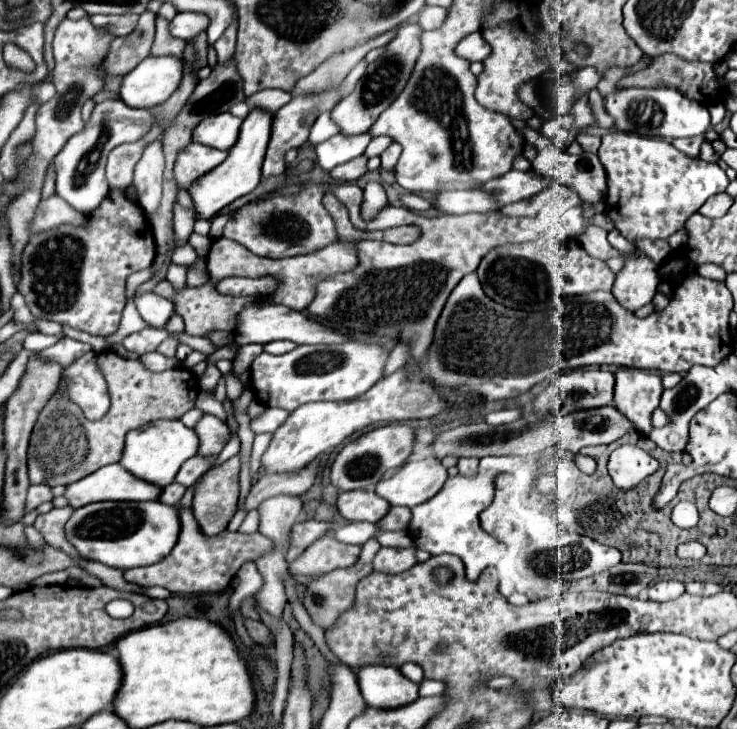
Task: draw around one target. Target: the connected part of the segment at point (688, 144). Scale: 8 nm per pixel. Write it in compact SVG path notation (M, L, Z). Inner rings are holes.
M704 135L700 137L694 137L694 139L674 139L672 145L676 149L680 149L682 153L690 155L690 157L698 157L698 151L700 151L700 145L704 143Z

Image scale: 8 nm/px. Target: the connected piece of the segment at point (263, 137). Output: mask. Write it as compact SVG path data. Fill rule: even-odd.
M252 109L242 123L238 143L228 151L226 161L220 163L216 169L212 169L208 175L200 177L190 187L190 195L194 199L194 211L198 219L212 219L234 199L248 195L250 191L256 189L256 185L262 179L262 163L264 163L264 153L270 141L270 131L272 131L272 115L264 109Z

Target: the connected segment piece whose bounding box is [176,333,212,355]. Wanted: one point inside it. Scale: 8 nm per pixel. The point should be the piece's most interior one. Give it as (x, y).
(202, 344)

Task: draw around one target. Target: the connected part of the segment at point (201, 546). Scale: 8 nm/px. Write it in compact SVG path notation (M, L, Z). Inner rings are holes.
M180 509L180 521L182 521L180 539L178 539L176 547L172 549L172 553L168 557L164 557L164 561L158 561L156 565L136 567L136 569L124 571L124 579L128 583L136 583L140 587L158 585L158 587L168 589L172 595L220 593L230 585L232 577L238 573L238 569L244 563L256 561L258 557L262 557L264 553L274 549L272 539L264 537L262 533L244 535L244 533L222 531L214 537L206 537L200 533L200 529L194 521L192 509Z

